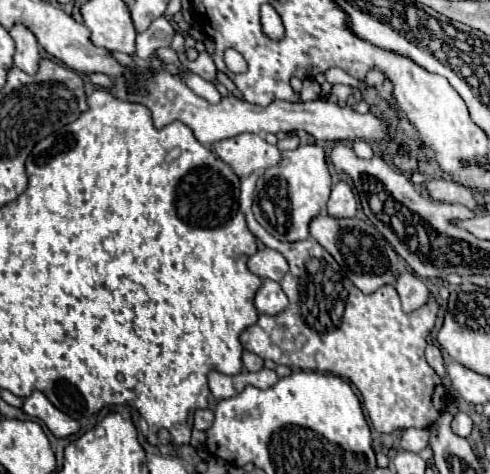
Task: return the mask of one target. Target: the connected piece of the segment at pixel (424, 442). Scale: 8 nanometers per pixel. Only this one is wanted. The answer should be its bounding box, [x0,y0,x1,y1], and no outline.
[400,428,428,452]

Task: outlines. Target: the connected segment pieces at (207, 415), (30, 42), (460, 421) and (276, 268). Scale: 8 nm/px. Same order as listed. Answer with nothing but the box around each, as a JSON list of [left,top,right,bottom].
[[194,410,214,430],[10,24,40,74],[452,412,472,438],[248,246,288,282]]

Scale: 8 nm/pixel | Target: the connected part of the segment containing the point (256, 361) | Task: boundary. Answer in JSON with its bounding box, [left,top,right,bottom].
[242,350,264,372]

